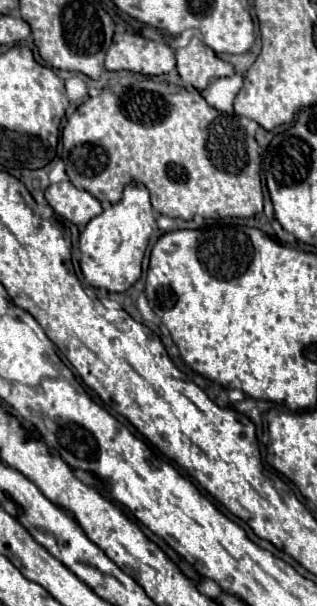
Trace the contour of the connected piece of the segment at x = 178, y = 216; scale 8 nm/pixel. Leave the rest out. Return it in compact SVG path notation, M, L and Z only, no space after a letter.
M128 71L110 73L110 81L102 93L90 97L68 117L62 131L62 161L72 185L108 203L118 203L122 189L132 181L146 185L152 207L161 213L156 217L161 233L202 229L225 217L248 218L262 213L260 147L250 139L248 161L248 135L238 119L212 109L202 95L172 89L168 83L152 81L144 75Z

